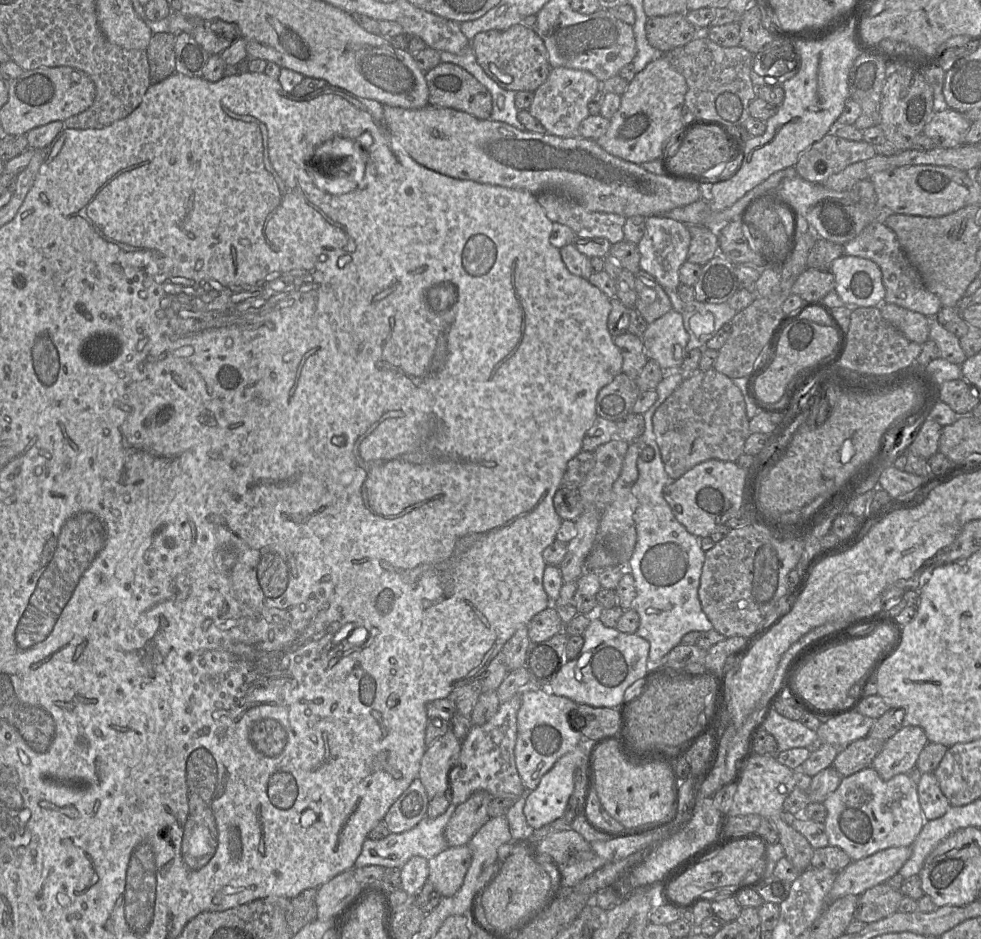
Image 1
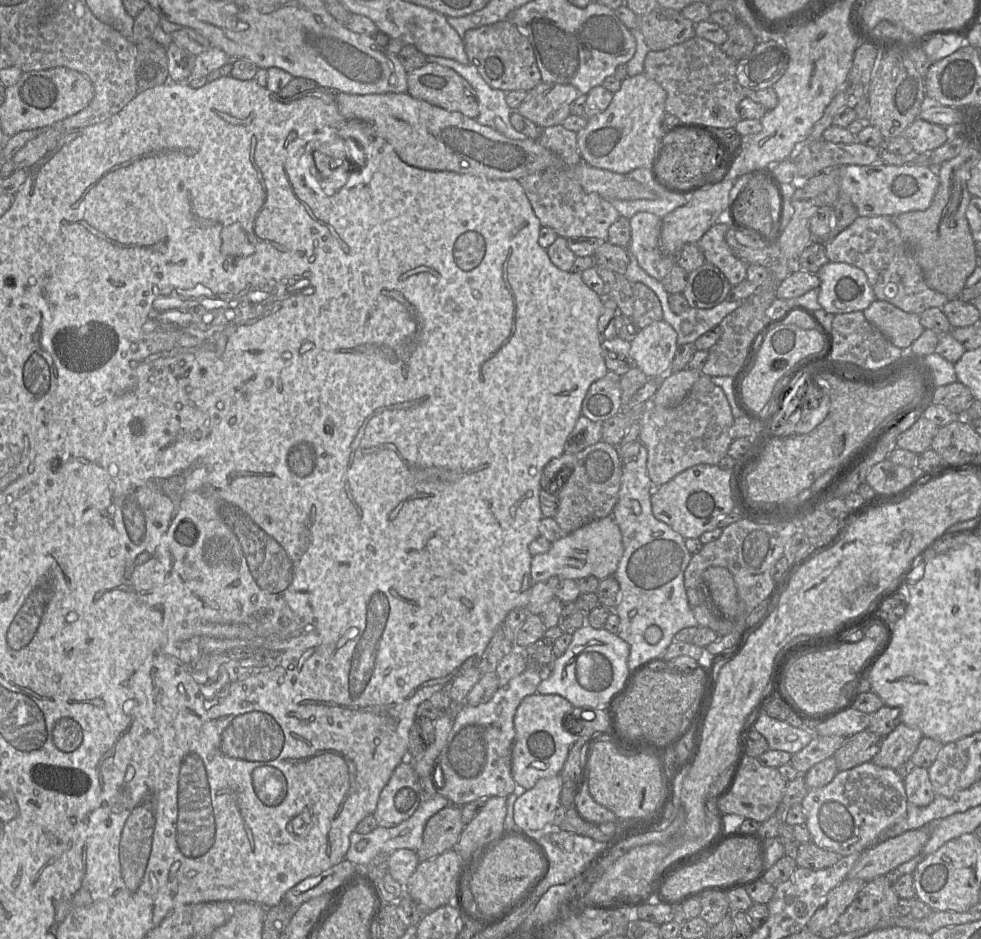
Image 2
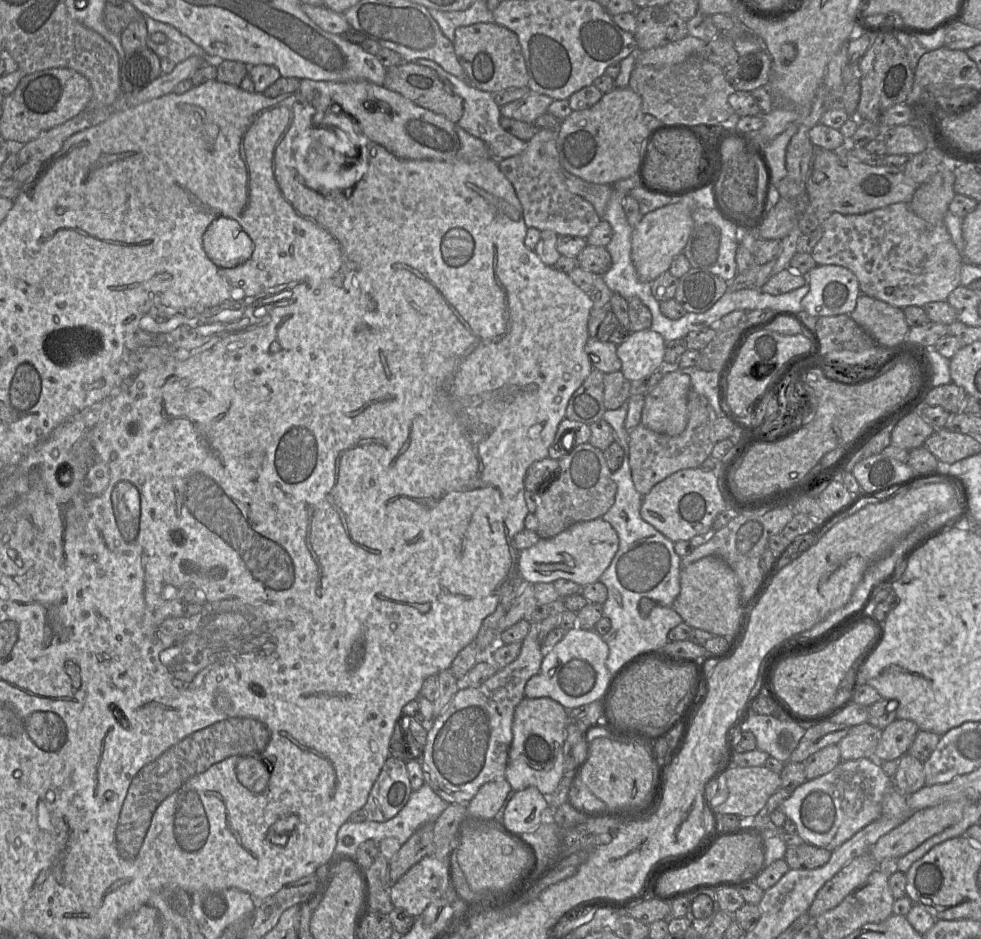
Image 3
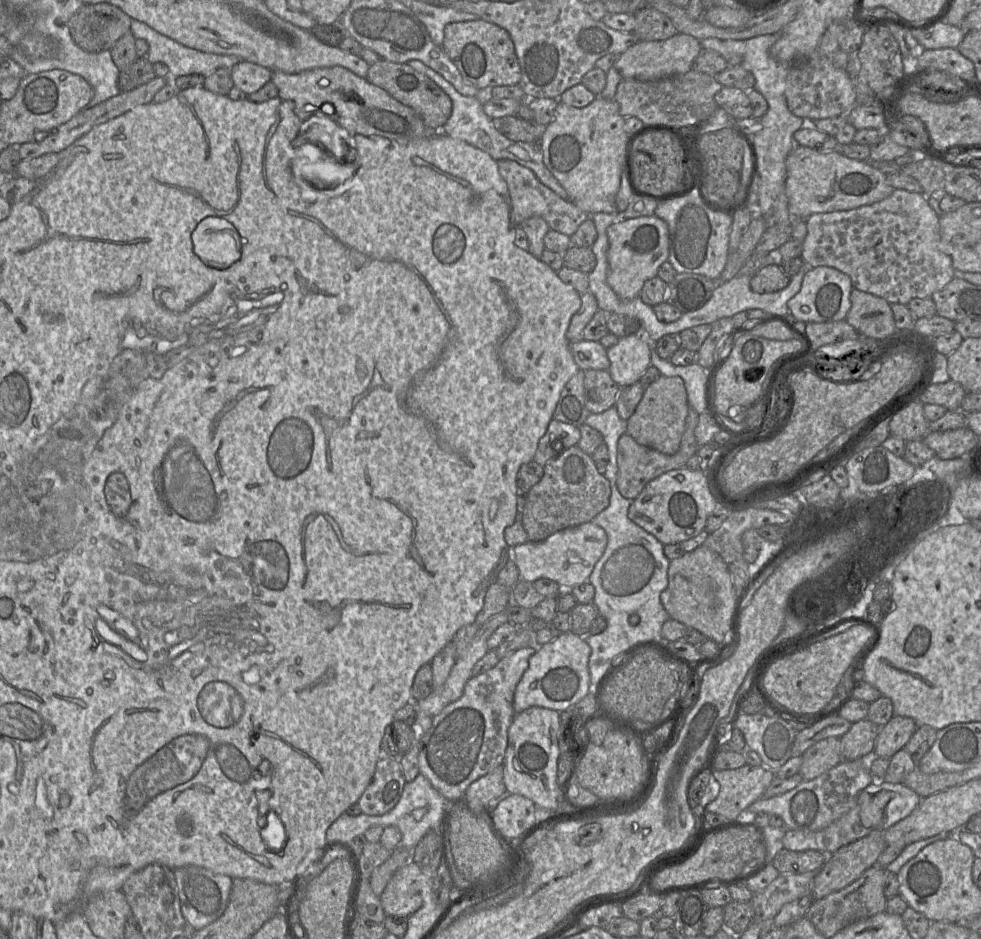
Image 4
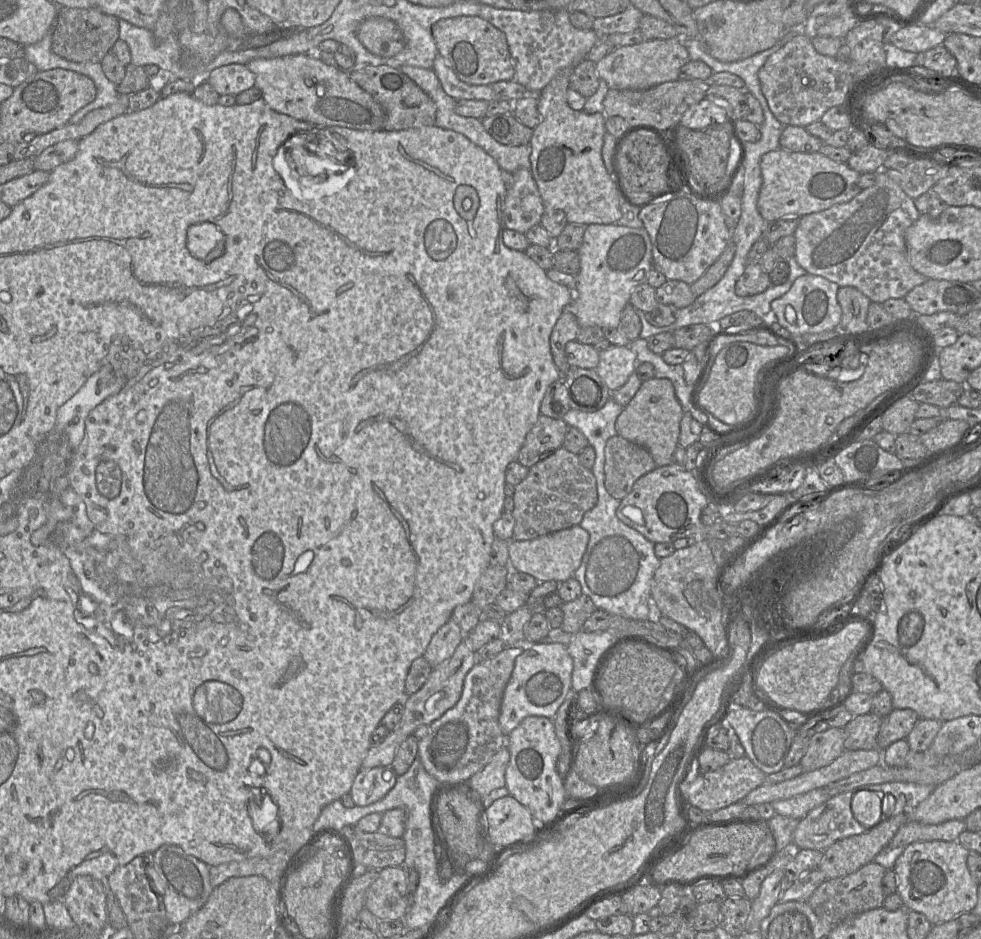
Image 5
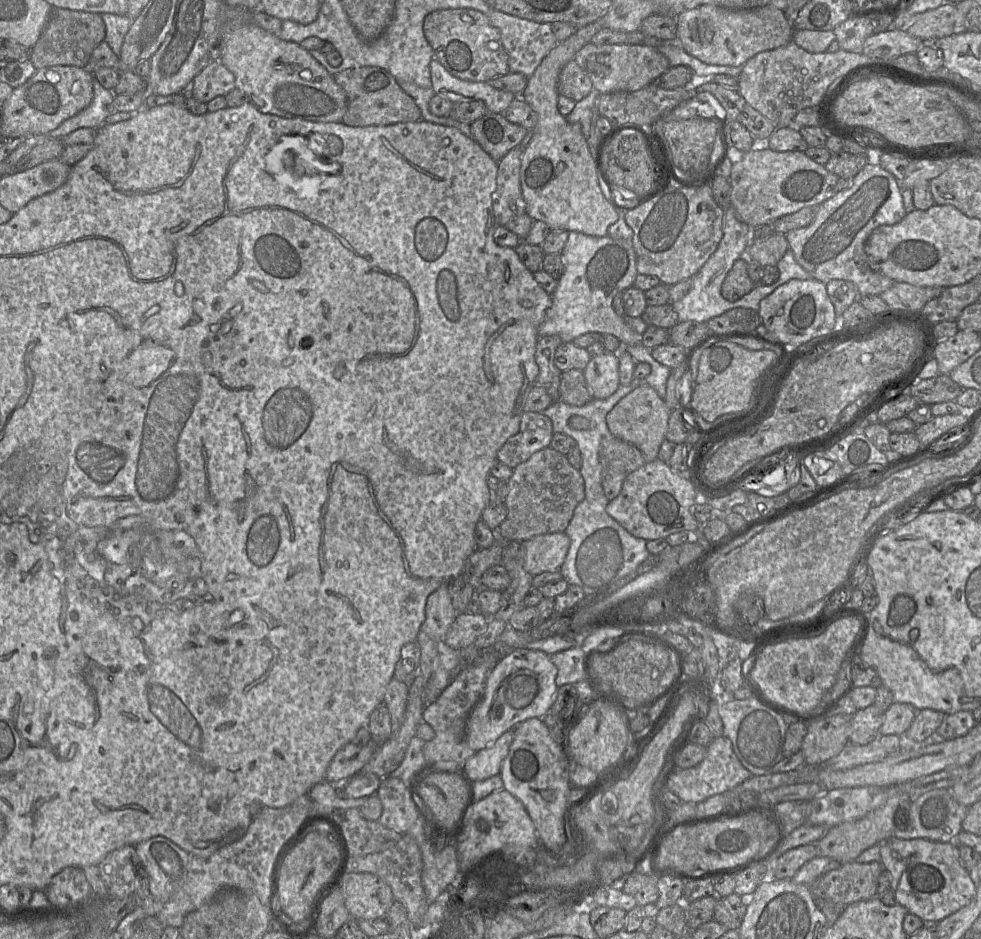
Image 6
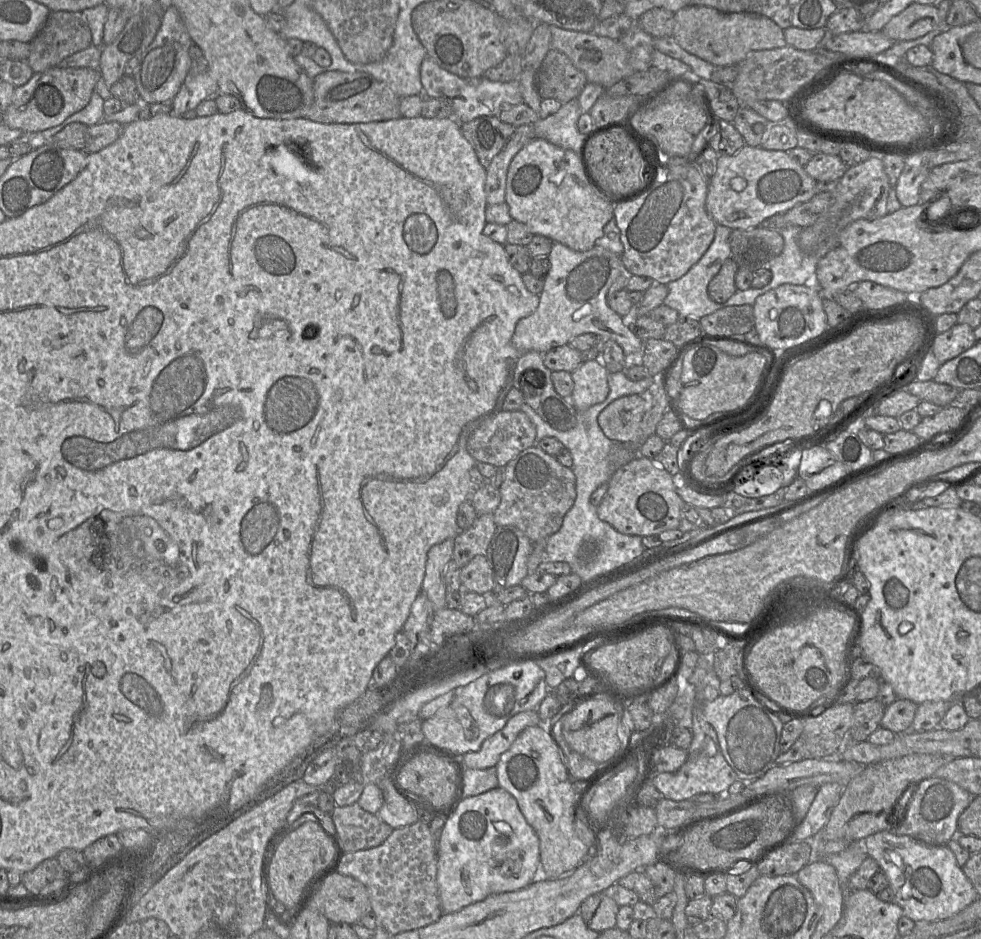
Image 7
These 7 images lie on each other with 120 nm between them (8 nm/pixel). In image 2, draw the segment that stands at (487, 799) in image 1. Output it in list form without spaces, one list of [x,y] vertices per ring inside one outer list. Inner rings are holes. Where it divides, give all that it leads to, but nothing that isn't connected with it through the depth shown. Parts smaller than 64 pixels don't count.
[[[450,804],[430,817],[423,831],[422,845],[416,851],[420,862],[453,849],[464,826],[459,806]]]

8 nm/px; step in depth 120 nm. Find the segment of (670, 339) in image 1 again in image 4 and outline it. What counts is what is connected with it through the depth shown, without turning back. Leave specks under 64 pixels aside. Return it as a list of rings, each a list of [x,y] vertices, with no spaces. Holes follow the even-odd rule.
[[[628,334],[607,348],[610,361],[608,372],[613,381],[624,388],[639,381],[651,365],[652,343],[644,336]]]

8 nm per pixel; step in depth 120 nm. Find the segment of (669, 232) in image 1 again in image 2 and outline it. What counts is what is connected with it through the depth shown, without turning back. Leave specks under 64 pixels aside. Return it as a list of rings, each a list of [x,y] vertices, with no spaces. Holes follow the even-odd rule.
[[[638,212],[629,218],[631,241],[627,247],[629,253],[635,256],[639,266],[651,277],[661,281],[675,265],[675,256],[663,254],[660,249],[660,233],[662,220],[649,212]]]

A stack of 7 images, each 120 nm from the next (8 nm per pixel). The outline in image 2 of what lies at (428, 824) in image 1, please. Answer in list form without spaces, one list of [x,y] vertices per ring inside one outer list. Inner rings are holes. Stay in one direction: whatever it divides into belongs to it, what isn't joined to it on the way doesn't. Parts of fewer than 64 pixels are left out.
[[[437,793],[431,800],[421,801],[414,814],[395,827],[386,828],[378,826],[366,834],[358,833],[357,831],[352,832],[350,835],[350,846],[346,853],[346,860],[360,867],[365,867],[379,854],[389,855],[398,849],[409,849],[416,852],[422,845],[423,831],[429,818],[450,804],[447,798]]]

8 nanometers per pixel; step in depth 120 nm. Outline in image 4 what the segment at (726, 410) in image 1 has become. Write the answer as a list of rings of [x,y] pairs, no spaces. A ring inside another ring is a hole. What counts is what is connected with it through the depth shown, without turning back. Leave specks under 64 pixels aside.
[[[689,407],[679,449],[673,455],[663,454],[657,450],[640,445],[627,433],[624,433],[617,443],[618,472],[616,485],[620,494],[626,499],[634,500],[649,481],[670,470],[685,468],[689,458],[695,455],[699,448],[694,433],[698,421],[699,414]]]

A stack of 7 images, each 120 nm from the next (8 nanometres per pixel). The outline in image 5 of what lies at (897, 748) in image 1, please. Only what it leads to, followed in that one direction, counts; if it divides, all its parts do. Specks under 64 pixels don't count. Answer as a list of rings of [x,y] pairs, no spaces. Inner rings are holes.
[[[893,709],[883,718],[878,734],[878,749],[883,751],[894,742],[906,739],[918,719],[918,714],[912,709]]]

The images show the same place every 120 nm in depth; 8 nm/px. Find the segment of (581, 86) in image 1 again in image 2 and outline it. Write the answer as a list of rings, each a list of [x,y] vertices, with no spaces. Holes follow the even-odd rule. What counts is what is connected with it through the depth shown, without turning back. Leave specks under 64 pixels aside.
[[[541,82],[514,111],[542,128],[561,125],[571,115],[570,106],[580,95],[570,84]]]

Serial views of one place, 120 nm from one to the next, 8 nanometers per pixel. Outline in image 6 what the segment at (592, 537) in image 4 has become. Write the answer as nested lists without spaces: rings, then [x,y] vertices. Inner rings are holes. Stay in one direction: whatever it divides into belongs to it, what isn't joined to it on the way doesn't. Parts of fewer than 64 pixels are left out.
[[[563,532],[535,536],[522,542],[524,568],[533,576],[543,572],[560,571],[566,558],[570,538]]]

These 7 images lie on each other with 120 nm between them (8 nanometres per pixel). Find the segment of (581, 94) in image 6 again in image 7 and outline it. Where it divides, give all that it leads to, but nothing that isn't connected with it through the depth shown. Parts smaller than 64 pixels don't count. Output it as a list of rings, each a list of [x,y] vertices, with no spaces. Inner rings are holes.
[[[555,49],[547,52],[536,73],[536,86],[542,99],[553,98],[562,104],[578,97],[587,82],[584,72],[578,69],[564,53]]]

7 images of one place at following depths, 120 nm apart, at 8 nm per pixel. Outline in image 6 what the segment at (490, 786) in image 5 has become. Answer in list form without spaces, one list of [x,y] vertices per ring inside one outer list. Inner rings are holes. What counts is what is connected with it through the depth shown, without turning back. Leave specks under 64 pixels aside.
[[[514,728],[504,732],[494,744],[476,751],[467,759],[464,769],[473,783],[500,773],[501,764],[508,754],[513,738]]]

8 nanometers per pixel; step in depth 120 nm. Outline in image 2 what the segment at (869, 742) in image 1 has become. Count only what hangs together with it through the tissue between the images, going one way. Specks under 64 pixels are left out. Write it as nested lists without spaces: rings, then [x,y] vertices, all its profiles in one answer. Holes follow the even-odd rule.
[[[867,729],[846,737],[845,743],[834,753],[838,770],[849,770],[872,761],[881,748],[883,738]]]

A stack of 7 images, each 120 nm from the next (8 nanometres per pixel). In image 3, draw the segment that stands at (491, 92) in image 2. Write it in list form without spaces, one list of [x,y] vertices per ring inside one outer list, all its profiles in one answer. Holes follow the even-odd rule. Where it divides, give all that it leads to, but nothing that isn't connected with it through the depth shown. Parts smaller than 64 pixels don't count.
[[[417,59],[415,64],[429,67],[446,79],[452,86],[453,91],[463,99],[463,115],[457,122],[469,134],[483,140],[489,148],[491,155],[498,160],[509,158],[523,152],[528,146],[528,141],[521,140],[507,132],[500,124],[500,106],[494,101],[491,92],[482,91],[458,77],[446,72],[440,65],[429,59]]]

